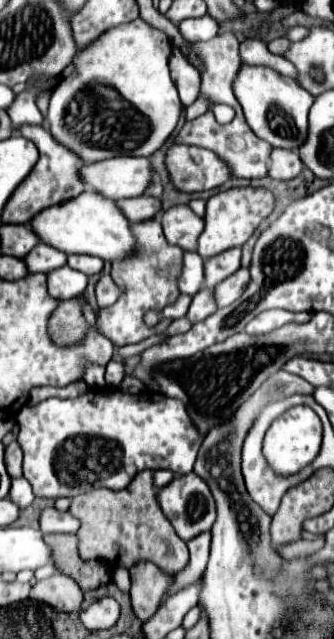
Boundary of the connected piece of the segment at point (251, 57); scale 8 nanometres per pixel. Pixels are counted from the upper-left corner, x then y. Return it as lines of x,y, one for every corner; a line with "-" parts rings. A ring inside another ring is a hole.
246,39
240,43
240,59
246,65
266,65
282,75
294,77
294,65
280,55
274,55
266,49
266,43
260,39

